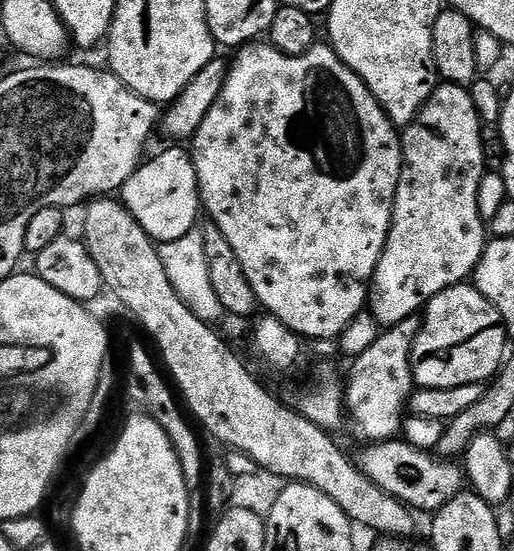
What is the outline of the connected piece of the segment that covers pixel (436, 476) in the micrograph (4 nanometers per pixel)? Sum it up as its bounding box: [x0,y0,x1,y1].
[358,439,464,513]

